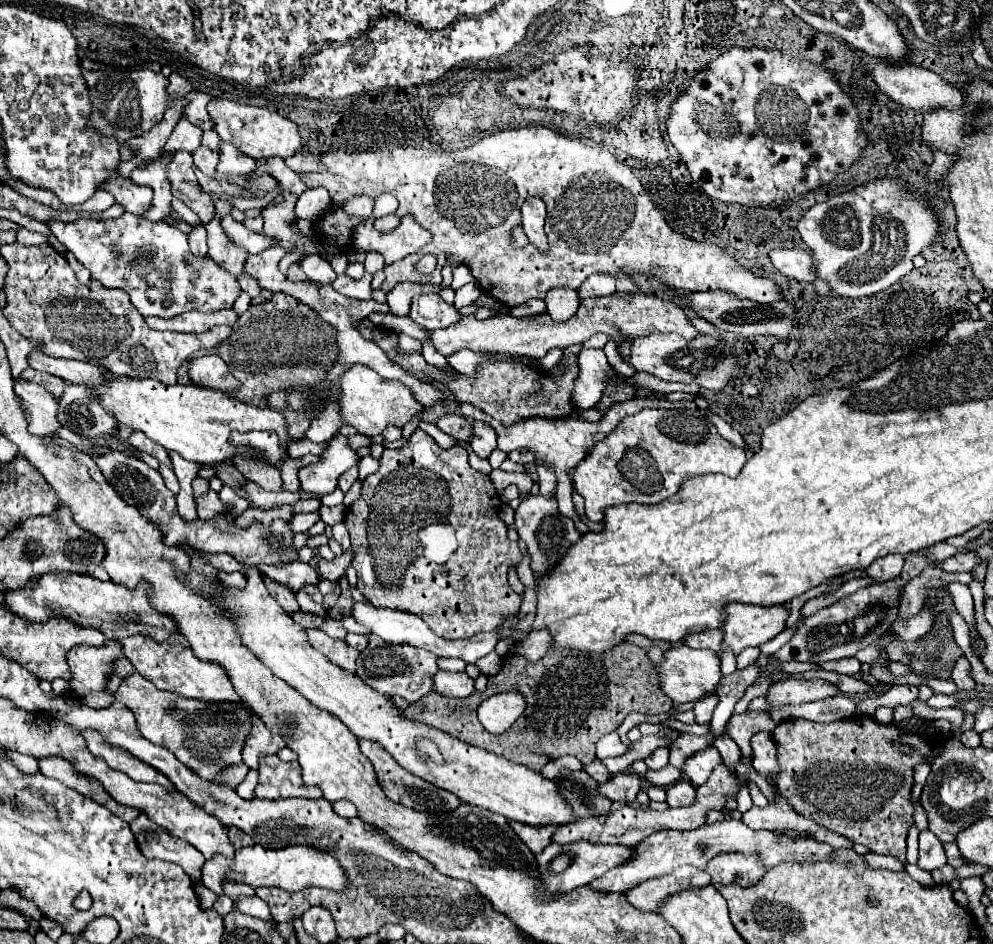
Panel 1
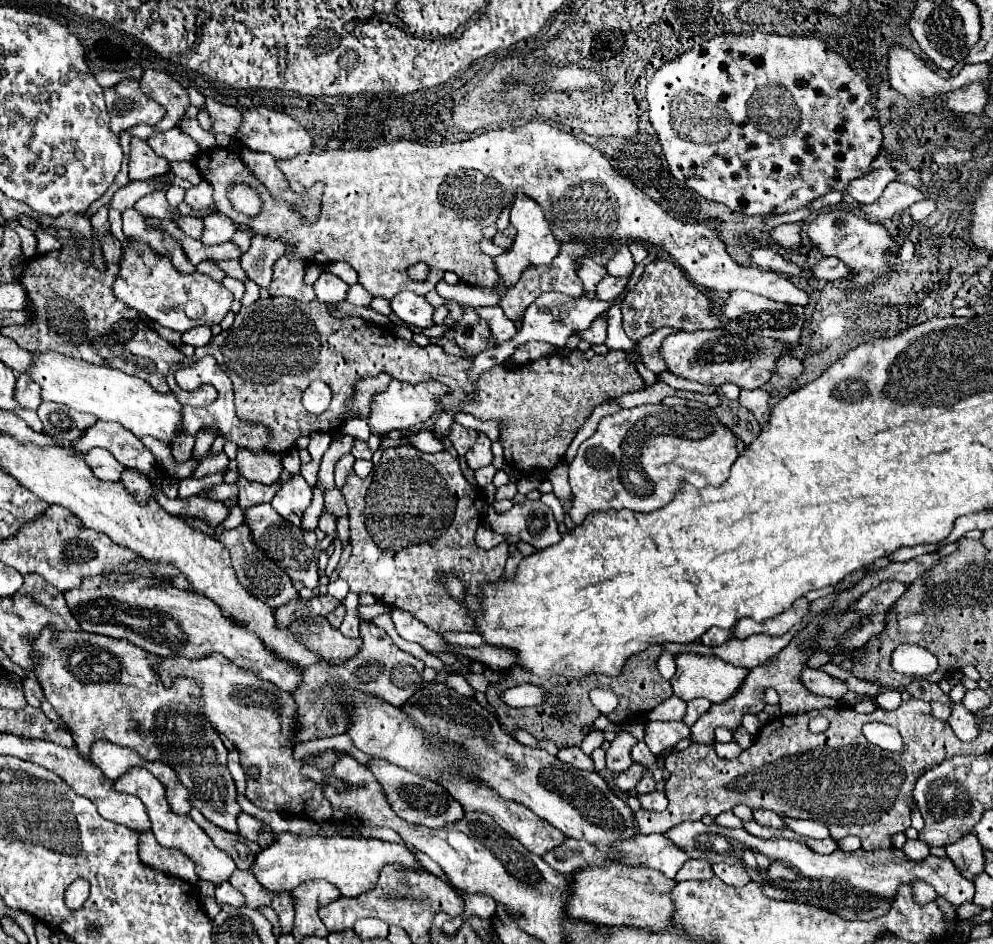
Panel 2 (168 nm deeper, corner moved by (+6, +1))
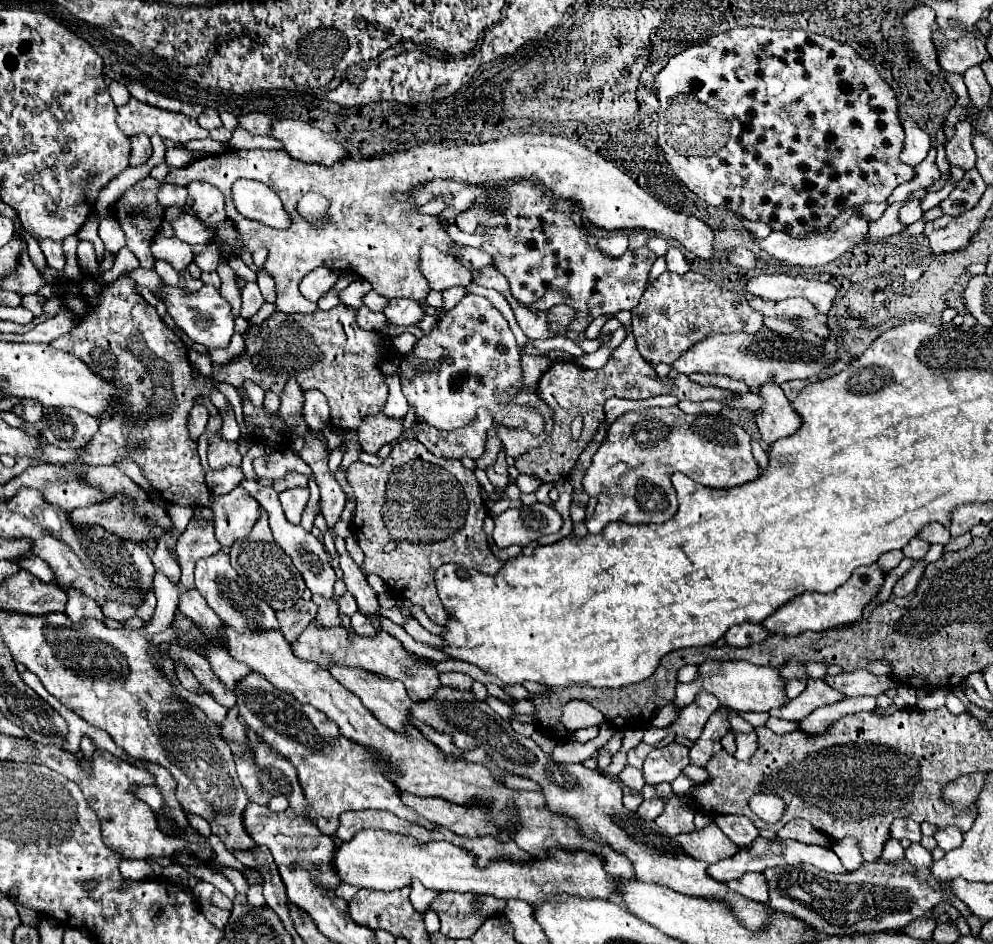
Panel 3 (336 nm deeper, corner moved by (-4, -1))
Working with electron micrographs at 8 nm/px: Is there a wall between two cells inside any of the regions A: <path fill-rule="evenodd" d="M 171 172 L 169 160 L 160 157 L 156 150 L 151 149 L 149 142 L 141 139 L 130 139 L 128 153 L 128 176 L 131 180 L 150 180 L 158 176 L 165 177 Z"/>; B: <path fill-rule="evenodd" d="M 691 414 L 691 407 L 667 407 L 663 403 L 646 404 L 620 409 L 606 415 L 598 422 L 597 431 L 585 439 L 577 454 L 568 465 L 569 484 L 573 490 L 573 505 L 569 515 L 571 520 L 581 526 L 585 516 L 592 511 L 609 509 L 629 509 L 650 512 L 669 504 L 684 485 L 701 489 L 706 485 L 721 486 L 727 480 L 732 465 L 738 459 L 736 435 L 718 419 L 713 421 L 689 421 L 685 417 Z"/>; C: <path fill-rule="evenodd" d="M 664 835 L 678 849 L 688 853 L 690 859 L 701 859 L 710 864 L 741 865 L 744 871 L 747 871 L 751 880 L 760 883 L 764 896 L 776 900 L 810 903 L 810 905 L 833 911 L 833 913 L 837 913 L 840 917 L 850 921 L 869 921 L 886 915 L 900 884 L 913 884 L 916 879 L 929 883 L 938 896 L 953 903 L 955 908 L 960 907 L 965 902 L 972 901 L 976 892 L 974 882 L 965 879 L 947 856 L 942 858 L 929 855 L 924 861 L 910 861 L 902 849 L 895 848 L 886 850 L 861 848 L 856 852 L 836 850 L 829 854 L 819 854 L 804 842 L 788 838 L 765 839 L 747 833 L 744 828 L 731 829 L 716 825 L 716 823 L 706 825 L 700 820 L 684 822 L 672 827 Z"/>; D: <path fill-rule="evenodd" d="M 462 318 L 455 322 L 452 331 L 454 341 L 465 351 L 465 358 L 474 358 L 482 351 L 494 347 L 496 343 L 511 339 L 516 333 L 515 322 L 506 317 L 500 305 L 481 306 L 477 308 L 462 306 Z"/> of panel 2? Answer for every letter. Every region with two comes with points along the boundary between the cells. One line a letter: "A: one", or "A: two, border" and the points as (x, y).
A: one
B: one
C: one
D: two, border (475, 308), (474, 311), (486, 323), (491, 337), (496, 342)

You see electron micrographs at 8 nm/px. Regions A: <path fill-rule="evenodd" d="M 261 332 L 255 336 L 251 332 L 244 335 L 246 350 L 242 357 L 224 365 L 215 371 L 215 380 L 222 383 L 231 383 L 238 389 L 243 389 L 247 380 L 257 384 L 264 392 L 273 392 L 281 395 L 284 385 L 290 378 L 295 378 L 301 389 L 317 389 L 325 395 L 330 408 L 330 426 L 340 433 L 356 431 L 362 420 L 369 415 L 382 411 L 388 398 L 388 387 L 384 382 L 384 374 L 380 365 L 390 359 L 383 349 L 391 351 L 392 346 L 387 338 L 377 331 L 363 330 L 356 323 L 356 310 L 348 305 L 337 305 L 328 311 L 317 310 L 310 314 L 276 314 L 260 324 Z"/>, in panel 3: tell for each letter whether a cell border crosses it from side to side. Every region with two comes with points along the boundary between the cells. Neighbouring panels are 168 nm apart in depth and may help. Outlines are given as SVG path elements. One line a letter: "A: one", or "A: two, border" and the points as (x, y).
A: one

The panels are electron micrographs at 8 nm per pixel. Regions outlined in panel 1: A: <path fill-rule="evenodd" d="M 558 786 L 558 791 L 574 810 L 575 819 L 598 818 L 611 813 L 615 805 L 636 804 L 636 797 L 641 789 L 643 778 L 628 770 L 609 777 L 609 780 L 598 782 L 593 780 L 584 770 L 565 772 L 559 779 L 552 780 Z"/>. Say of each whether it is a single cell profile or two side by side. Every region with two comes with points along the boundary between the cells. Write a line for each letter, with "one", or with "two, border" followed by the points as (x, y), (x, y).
A: two, border (600, 782), (596, 790), (616, 804)

